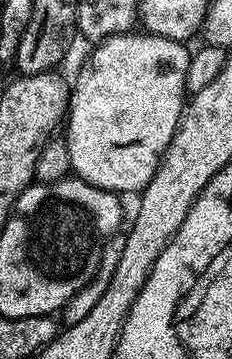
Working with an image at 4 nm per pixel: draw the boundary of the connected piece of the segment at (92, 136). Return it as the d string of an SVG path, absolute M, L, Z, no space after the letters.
M147 33L136 34L115 35L99 44L93 50L96 52L88 59L88 67L81 69L76 83L74 79L74 90L70 95L70 106L66 116L66 128L68 127L66 142L68 144L68 152L70 153L70 161L72 162L72 170L75 178L85 179L91 187L97 187L103 191L114 191L117 193L133 191L133 193L139 193L144 190L144 186L152 180L154 173L160 168L161 156L163 156L164 150L170 145L170 141L176 132L176 127L180 123L180 116L183 115L186 106L186 92L188 91L186 73L188 72L188 60L190 58L189 48L184 43L179 43L166 37L158 37L157 35L149 35Z

